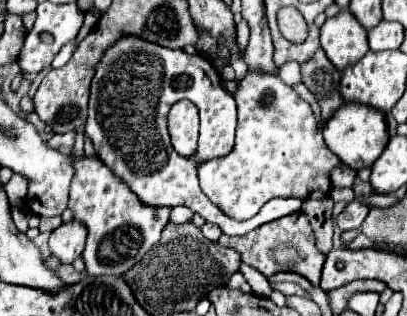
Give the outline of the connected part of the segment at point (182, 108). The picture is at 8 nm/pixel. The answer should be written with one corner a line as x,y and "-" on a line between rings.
183,99
177,101
169,111
169,133
171,143
179,155
191,155
197,147
199,137
199,112
197,107

